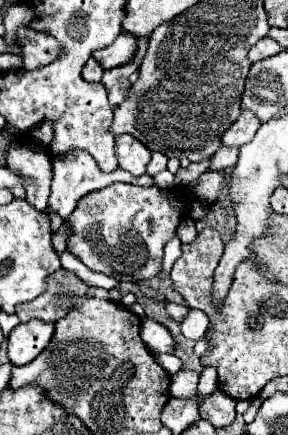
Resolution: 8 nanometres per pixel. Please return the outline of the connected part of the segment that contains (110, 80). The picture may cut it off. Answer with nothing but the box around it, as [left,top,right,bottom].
[101,38,149,108]

